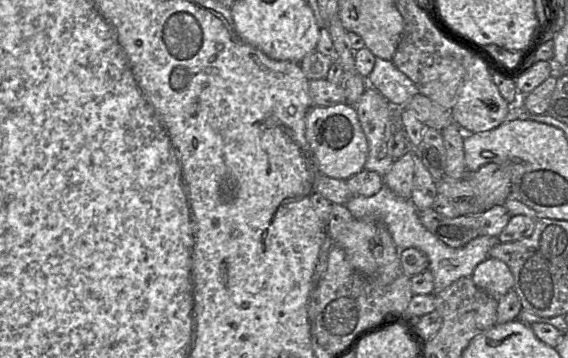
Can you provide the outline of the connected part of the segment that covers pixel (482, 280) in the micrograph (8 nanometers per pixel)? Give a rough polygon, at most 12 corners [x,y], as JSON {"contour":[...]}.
{"contour":[[487,258],[471,276],[475,285],[499,299],[514,287],[502,260]]}

